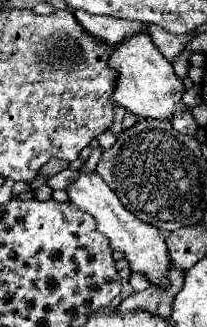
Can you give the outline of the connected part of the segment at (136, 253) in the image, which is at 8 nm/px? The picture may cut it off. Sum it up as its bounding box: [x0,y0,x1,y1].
[67,174,169,284]

